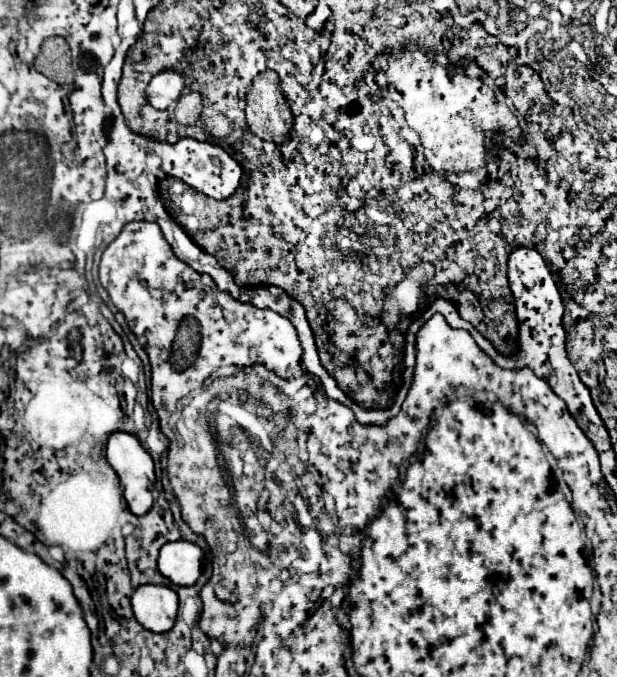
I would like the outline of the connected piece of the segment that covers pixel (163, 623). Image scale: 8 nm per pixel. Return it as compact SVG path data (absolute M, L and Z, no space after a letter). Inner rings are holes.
M145 584L133 592L131 598L135 618L145 630L169 632L177 618L177 594L167 586Z

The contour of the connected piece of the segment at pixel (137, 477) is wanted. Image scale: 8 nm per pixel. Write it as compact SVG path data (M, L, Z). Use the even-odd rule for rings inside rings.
M115 432L109 438L107 444L107 462L111 468L117 472L121 484L125 486L125 502L129 510L135 516L143 516L151 510L153 506L153 484L155 484L155 472L153 472L153 460L147 454L147 450L141 446L137 436L127 434L127 432Z

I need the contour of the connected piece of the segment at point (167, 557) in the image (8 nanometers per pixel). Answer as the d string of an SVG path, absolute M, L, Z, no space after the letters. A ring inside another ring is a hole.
M187 540L167 542L159 550L159 572L175 586L193 586L201 576L203 550Z

